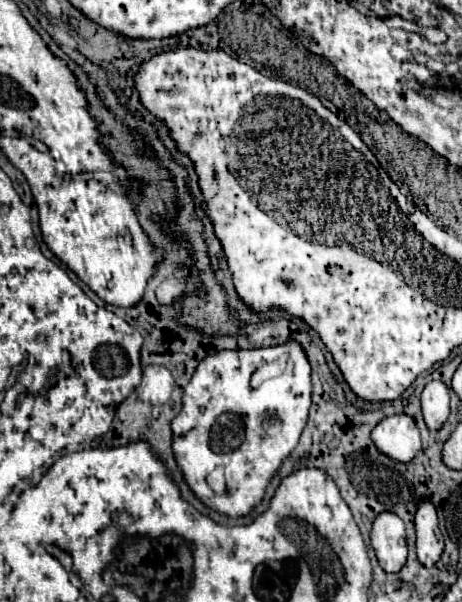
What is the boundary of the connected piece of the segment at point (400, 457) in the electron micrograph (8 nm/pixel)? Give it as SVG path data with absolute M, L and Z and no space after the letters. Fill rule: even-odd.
M405 413L379 421L371 431L371 439L381 453L401 463L411 461L421 451L421 435L415 419Z

